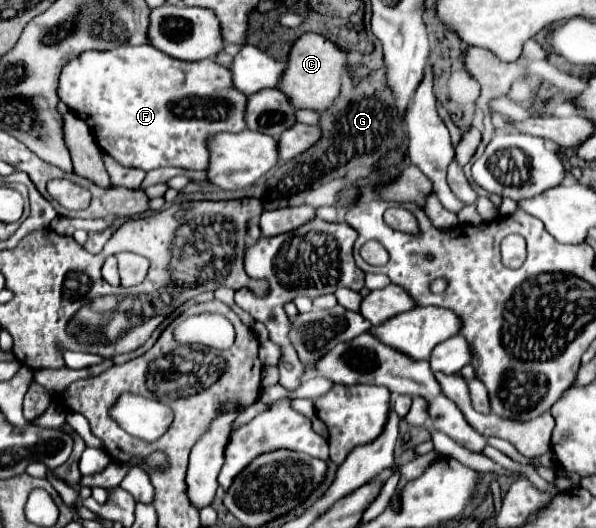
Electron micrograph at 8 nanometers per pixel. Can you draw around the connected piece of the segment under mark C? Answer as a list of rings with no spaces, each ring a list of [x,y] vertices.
[[[308,32],[302,34],[290,48],[286,70],[280,78],[278,90],[284,92],[294,108],[310,108],[310,110],[326,110],[336,94],[340,92],[340,72],[348,66],[348,58],[342,50],[338,50],[330,40],[320,34]]]

